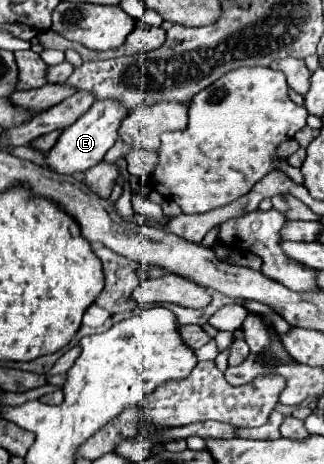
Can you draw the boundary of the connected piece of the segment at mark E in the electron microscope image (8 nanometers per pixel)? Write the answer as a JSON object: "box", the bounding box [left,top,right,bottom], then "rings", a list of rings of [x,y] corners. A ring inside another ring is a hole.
{"box":[48,99,130,175],"rings":[[[116,99],[96,101],[74,125],[70,125],[68,129],[62,131],[58,143],[48,153],[48,165],[56,173],[74,175],[74,173],[84,173],[88,167],[92,167],[98,161],[102,161],[104,155],[106,155],[106,151],[116,143],[120,123],[128,115],[128,111],[130,109],[124,107],[124,105],[120,105],[120,101],[116,101]]]}

